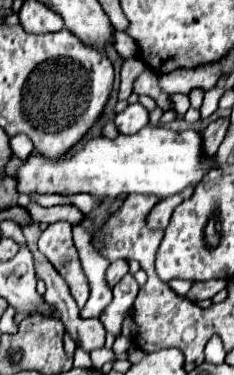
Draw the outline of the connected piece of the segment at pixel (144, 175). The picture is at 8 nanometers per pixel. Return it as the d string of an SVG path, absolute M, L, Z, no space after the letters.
M147 125L135 135L119 135L117 139L91 139L81 151L71 151L57 161L43 155L29 155L27 163L17 171L17 189L19 193L91 193L95 197L145 193L167 199L187 187L197 187L213 169L217 169L217 157L203 153L199 131L171 131L165 127Z

